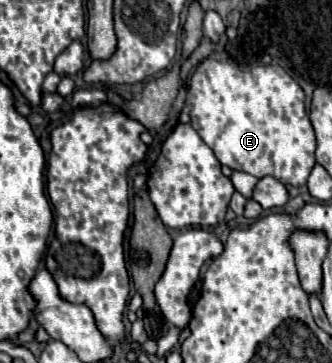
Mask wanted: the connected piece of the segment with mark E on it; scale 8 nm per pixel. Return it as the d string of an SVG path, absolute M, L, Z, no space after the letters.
M206 58L192 76L186 106L190 110L194 130L210 146L222 166L248 172L256 178L272 176L282 184L292 184L298 188L306 184L314 168L316 138L304 108L304 92L280 66L258 66L244 72L228 62Z

